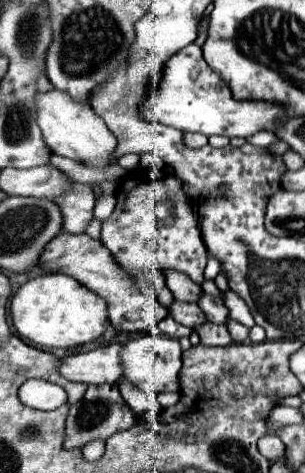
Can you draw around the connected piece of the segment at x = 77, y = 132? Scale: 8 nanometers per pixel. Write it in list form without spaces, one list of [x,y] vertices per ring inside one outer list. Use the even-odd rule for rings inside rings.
[[[50,89],[46,93],[38,91],[36,101],[38,101],[38,105],[36,105],[38,127],[42,131],[46,145],[54,153],[58,153],[62,157],[78,159],[78,161],[82,161],[86,165],[94,165],[94,167],[102,167],[102,165],[110,163],[110,155],[116,149],[116,137],[110,133],[110,129],[104,125],[102,117],[98,117],[88,103],[72,101],[72,97],[68,97],[68,93],[60,93],[58,89]]]

